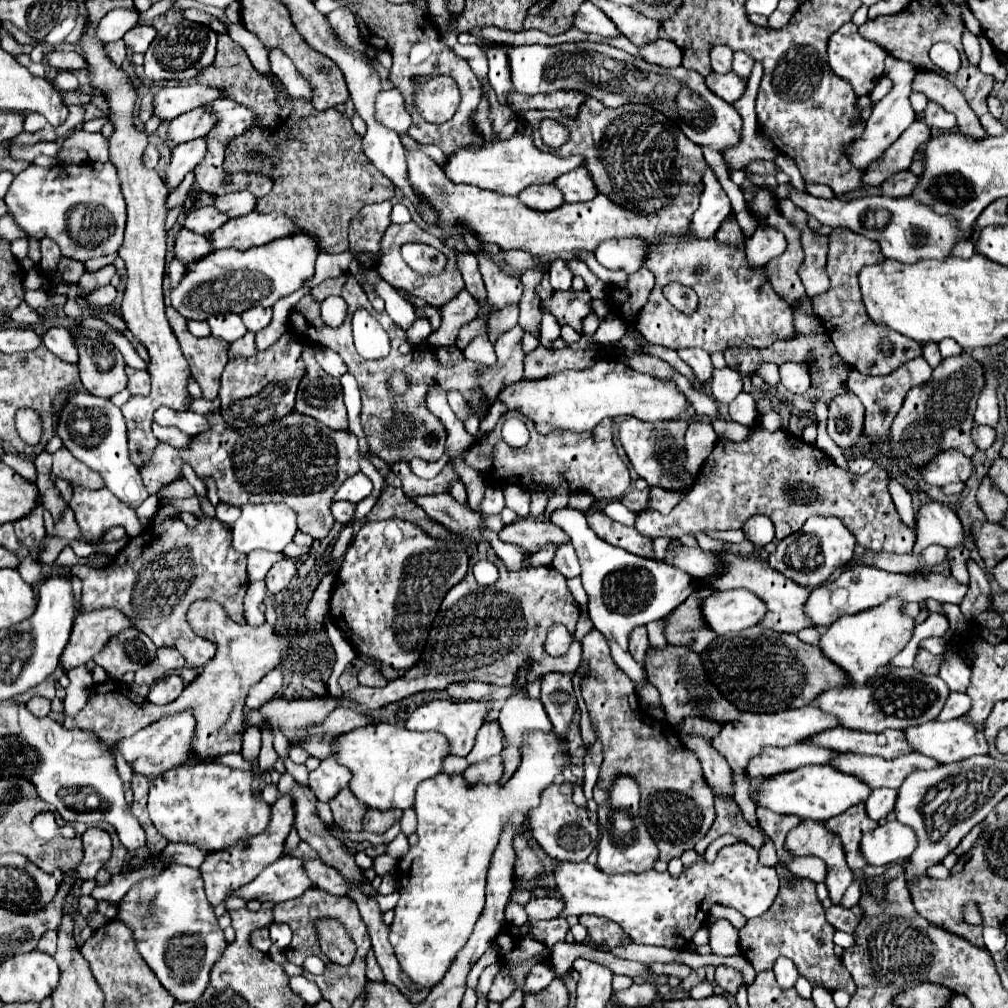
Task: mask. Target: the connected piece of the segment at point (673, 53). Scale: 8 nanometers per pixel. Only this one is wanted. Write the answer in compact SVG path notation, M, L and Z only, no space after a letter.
M657 39L655 43L641 47L641 55L645 61L661 67L679 67L683 59L681 47L677 47L673 41L667 39Z

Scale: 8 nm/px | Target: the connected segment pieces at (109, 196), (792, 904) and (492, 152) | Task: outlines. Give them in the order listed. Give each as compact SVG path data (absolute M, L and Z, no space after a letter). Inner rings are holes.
M111 161L55 165L51 169L31 163L13 179L9 193L5 195L5 203L15 223L27 233L27 237L51 237L69 259L85 263L93 257L117 253L123 243L127 211L117 169Z
M781 863L777 865L777 873L781 877L781 889L773 907L765 915L749 919L741 929L739 947L747 947L745 957L755 967L756 973L773 969L777 957L789 957L797 965L799 973L811 983L825 983L825 987L831 987L831 991L843 989L853 995L855 983L843 961L833 953L835 929L825 919L825 909L815 895L815 883L809 879L795 879L795 883L789 885L791 873Z
M515 133L507 141L485 143L483 147L459 149L457 155L449 159L447 167L443 167L443 171L453 183L467 183L485 191L497 191L501 195L519 195L525 187L533 183L553 183L559 175L569 173L583 163L585 157L577 157L577 155L559 157L559 155L539 151L533 143L533 137Z

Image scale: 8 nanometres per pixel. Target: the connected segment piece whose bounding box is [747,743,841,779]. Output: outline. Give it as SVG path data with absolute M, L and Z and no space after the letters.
M799 743L785 749L767 747L759 757L751 759L747 775L751 779L769 779L769 775L779 775L781 771L795 771L807 765L827 765L835 755L841 753L815 743Z

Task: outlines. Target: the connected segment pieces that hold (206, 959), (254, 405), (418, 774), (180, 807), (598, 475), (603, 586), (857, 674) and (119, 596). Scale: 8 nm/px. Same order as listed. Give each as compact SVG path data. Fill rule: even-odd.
M171 865L157 877L135 883L117 903L115 919L123 921L137 943L139 955L153 969L175 1001L197 1001L209 985L209 973L227 943L213 907L205 899L199 869Z
M287 333L273 343L269 349L257 353L255 357L237 357L225 365L221 375L219 389L219 413L231 427L245 429L251 425L265 425L273 419L281 419L293 411L295 393L301 377L305 375L303 359L301 359L303 343L299 339L291 339L287 343Z
M389 723L355 729L347 735L341 735L339 739L335 739L333 747L337 749L333 757L339 763L343 763L345 767L349 767L349 771L353 773L351 791L355 793L357 799L361 799L363 803L367 803L373 809L397 809L397 807L409 809L409 807L413 807L417 785L427 777L435 777L437 773L443 773L443 759L449 755L449 741L445 739L445 735L433 733L433 731L415 733L401 725L389 725Z
M219 763L183 765L151 779L149 815L157 831L171 843L195 843L209 851L243 841L261 833L269 825L271 809L251 791L253 773L231 769Z
M515 411L511 414L508 412L504 414L497 427L491 431L491 435L487 437L481 437L475 441L475 445L465 453L465 461L477 469L487 481L491 487L503 487L503 485L511 485L511 483L517 483L517 485L523 485L527 489L535 489L535 487L543 487L543 483L547 485L555 485L559 487L557 493L561 495L571 495L571 493L589 493L593 495L595 499L615 499L615 497L621 497L625 495L631 479L629 479L629 469L627 465L619 459L617 455L617 449L613 445L613 435L611 435L611 419L605 419L605 423L597 425L593 431L589 433L573 433L573 431L555 431L555 433L549 433L549 435L541 435L535 430L535 426L531 420L526 420L526 425L529 428L530 439L529 443L521 449L513 449L509 447L503 437L501 437L501 427L511 415L516 415L519 418L525 418L521 413Z
M561 507L551 513L551 521L559 525L569 537L581 561L581 579L583 587L589 595L589 617L593 617L593 625L607 637L611 645L613 661L631 677L631 681L641 687L647 683L647 673L641 663L637 663L627 651L629 633L651 621L657 621L669 615L675 607L679 607L693 589L697 589L695 581L679 571L677 567L657 561L631 555L621 547L613 547L599 539L587 525L587 519L581 511L571 507Z
M893 597L885 605L873 607L857 615L845 615L837 619L819 641L821 651L835 661L851 677L851 685L863 685L871 675L877 673L881 665L887 665L911 639L915 629L915 617L903 613L905 601Z
M175 499L175 501L161 501L159 507L161 519L151 525L143 535L129 539L127 547L123 551L119 551L117 557L113 557L111 565L103 571L93 571L91 567L85 565L75 565L71 569L71 573L75 573L81 581L83 581L83 595L81 595L81 613L85 611L95 611L95 609L105 609L105 607L113 607L117 611L121 611L123 615L127 615L133 623L133 627L141 633L145 633L157 647L173 647L177 649L183 659L187 661L189 667L203 667L205 663L209 663L209 659L213 659L215 655L215 645L209 643L207 639L201 639L197 635L193 635L189 623L185 621L187 609L193 601L197 599L213 599L219 601L227 615L237 621L237 623L245 623L245 615L243 615L243 597L247 591L247 555L239 553L233 549L231 545L231 531L225 529L225 525L213 517L205 517L201 511L201 503L199 499ZM175 509L181 511L189 511L191 515L195 515L199 519L195 529L189 529L183 521L179 521L179 517L171 515Z

